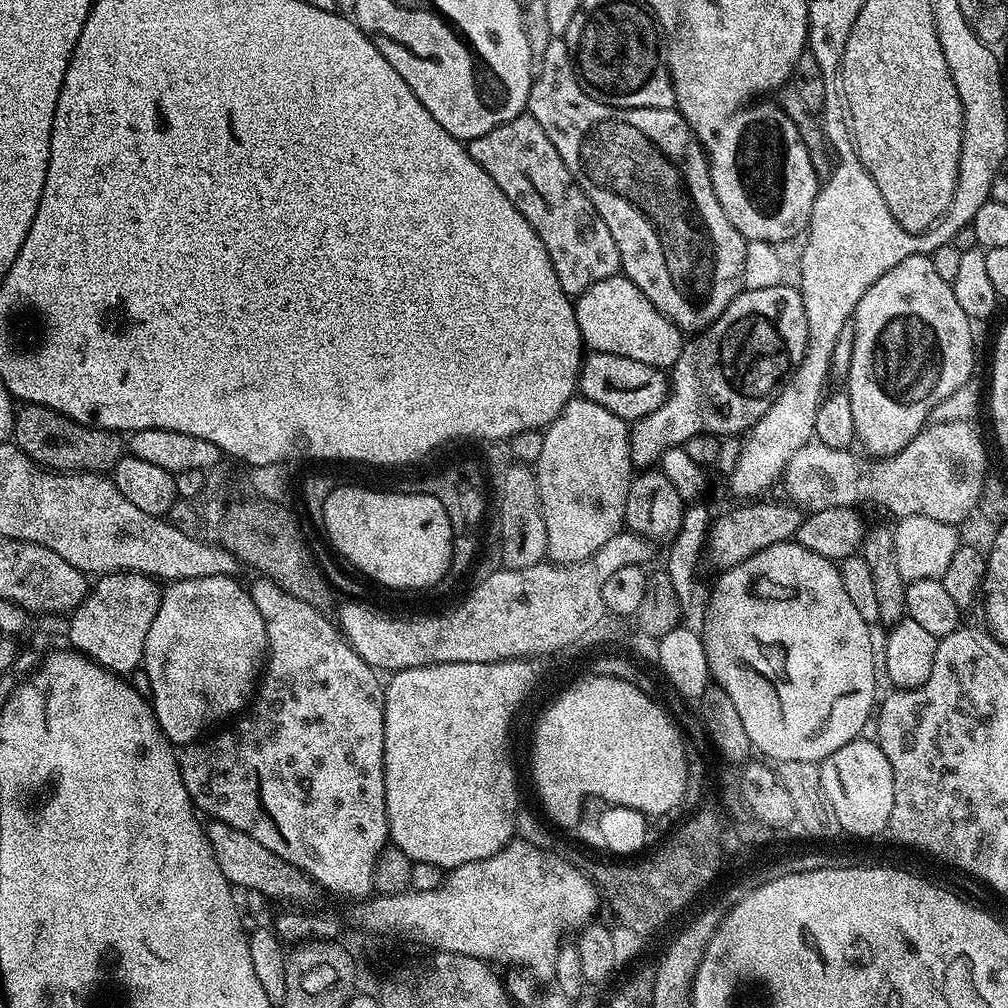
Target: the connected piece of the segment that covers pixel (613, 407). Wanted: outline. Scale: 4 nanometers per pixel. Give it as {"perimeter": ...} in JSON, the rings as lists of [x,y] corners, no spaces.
{"perimeter":[[[589,351],[580,365],[579,395],[590,402],[598,402],[598,406],[610,410],[610,414],[629,422],[658,410],[669,391],[669,377],[661,369],[646,366],[646,362],[634,362],[634,358],[622,354]]]}

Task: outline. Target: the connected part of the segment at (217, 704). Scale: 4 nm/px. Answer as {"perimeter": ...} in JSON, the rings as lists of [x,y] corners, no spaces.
{"perimeter":[[[235,575],[230,576],[211,576],[210,578],[194,578],[193,580],[178,580],[172,583],[169,583],[167,587],[163,589],[161,598],[160,598],[160,605],[158,606],[158,614],[154,614],[154,622],[150,622],[150,634],[146,634],[146,642],[144,643],[144,663],[143,668],[146,670],[146,674],[150,678],[150,690],[152,691],[152,699],[150,701],[152,710],[156,714],[156,721],[160,724],[160,729],[164,731],[164,737],[171,742],[174,746],[183,746],[186,744],[191,744],[203,737],[205,733],[209,731],[207,730],[211,724],[216,724],[219,720],[224,720],[227,716],[235,717],[237,714],[235,712],[240,712],[243,710],[245,711],[246,705],[253,699],[254,693],[258,687],[258,681],[261,679],[262,676],[262,669],[265,667],[266,664],[266,657],[268,656],[268,635],[266,634],[266,624],[262,622],[262,614],[258,614],[258,606],[254,606],[254,602],[252,601],[252,594],[251,591],[247,587],[244,588],[242,585],[236,581],[237,577]]]}

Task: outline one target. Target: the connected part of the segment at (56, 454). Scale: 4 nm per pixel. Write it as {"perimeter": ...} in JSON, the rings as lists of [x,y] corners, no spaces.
{"perimeter":[[[21,403],[15,409],[11,439],[35,464],[61,474],[108,474],[126,454],[126,440],[121,433],[111,432],[109,428],[79,424],[41,404]]]}

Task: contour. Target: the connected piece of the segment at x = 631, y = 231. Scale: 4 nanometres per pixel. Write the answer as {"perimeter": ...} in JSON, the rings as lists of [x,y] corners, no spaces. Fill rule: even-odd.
{"perimeter":[[[553,38],[546,46],[546,54],[538,61],[538,71],[535,73],[532,89],[528,95],[526,112],[527,115],[535,118],[538,126],[542,126],[542,130],[546,130],[546,138],[550,138],[550,142],[554,142],[554,150],[558,150],[558,154],[562,154],[562,162],[566,162],[570,174],[576,179],[580,189],[588,195],[594,210],[598,210],[598,214],[602,214],[602,222],[606,222],[606,227],[610,229],[610,235],[618,246],[623,275],[627,276],[630,282],[634,282],[634,286],[638,286],[638,290],[642,290],[642,294],[646,294],[646,298],[650,298],[650,302],[654,302],[654,306],[660,313],[674,321],[680,327],[681,332],[699,334],[705,328],[710,327],[722,314],[722,310],[726,310],[726,306],[730,306],[732,299],[744,287],[743,262],[748,241],[732,225],[730,218],[726,218],[726,214],[714,194],[714,186],[708,173],[708,158],[704,155],[704,149],[700,147],[700,141],[692,135],[692,128],[685,122],[679,111],[676,108],[608,108],[602,102],[590,98],[590,94],[586,94],[586,90],[582,90],[576,77],[576,71],[572,69],[572,55],[568,49],[567,39]]]}

